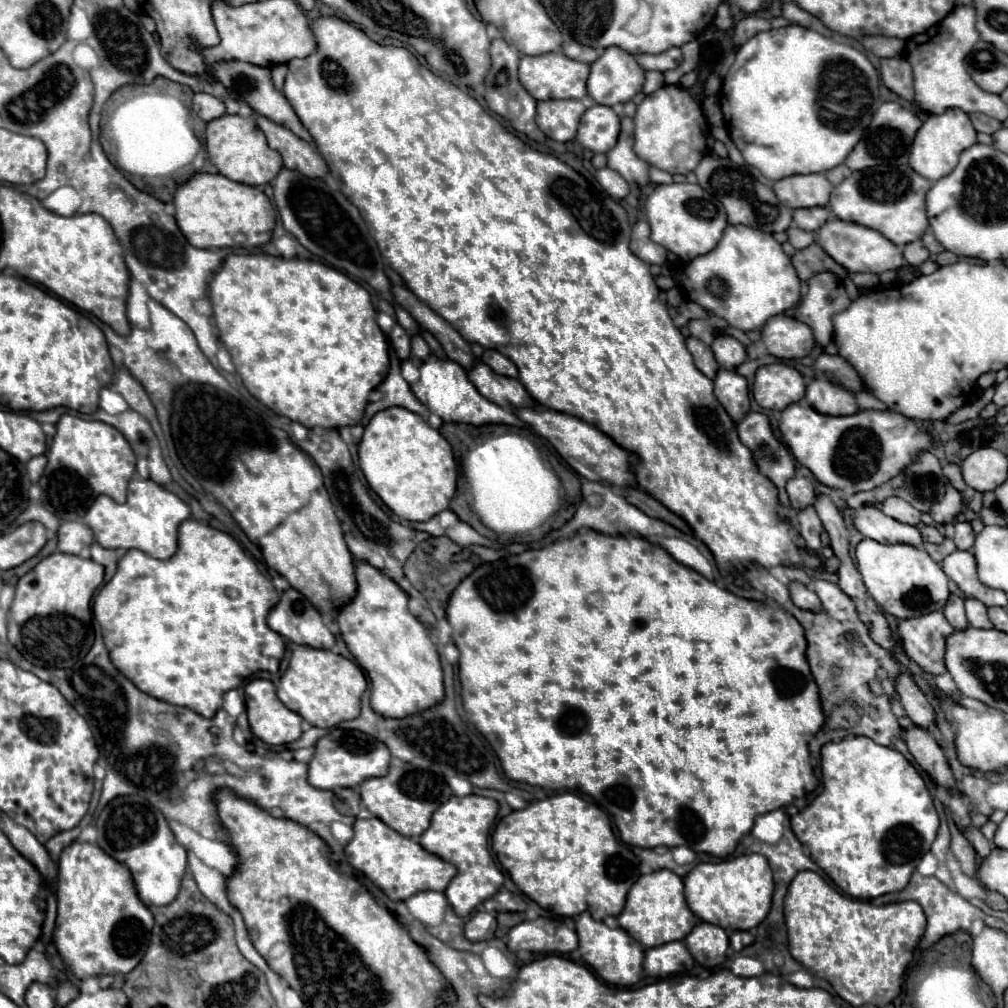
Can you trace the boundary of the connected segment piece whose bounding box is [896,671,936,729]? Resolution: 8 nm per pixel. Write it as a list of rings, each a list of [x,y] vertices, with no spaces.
[[[904,671],[898,679],[896,679],[896,691],[898,691],[898,699],[906,709],[906,715],[922,729],[928,729],[930,725],[936,723],[936,711],[932,709],[932,705],[928,703],[926,695],[918,689],[918,685],[912,681],[910,673]]]

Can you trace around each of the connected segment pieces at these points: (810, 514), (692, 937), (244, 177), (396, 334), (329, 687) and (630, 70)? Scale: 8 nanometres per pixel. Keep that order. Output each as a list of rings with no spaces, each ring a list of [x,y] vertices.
[[[808,505],[806,509],[796,513],[796,527],[798,527],[806,547],[810,551],[818,551],[820,549],[820,531],[824,527],[822,527],[822,521],[816,515],[816,509],[812,505]]]
[[[698,923],[684,939],[684,943],[692,951],[692,957],[704,967],[722,965],[726,961],[726,951],[730,947],[726,931],[710,923]]]
[[[222,115],[220,119],[214,119],[208,123],[206,129],[206,149],[210,161],[216,165],[220,175],[244,183],[244,185],[266,185],[270,183],[282,165],[282,157],[278,151],[272,151],[266,143],[266,135],[256,125],[256,119],[240,117],[240,115]]]
[[[400,323],[394,325],[394,329],[392,329],[392,333],[390,333],[388,339],[390,339],[390,343],[392,343],[398,359],[404,361],[404,359],[410,357],[410,335],[404,331],[404,327]]]
[[[298,645],[292,651],[292,659],[282,675],[282,683],[278,685],[278,697],[290,711],[304,717],[310,725],[328,729],[360,715],[360,697],[366,687],[366,677],[354,661],[326,649]]]
[[[608,47],[590,69],[588,95],[600,105],[616,105],[630,101],[644,85],[644,69],[634,55],[620,47]]]

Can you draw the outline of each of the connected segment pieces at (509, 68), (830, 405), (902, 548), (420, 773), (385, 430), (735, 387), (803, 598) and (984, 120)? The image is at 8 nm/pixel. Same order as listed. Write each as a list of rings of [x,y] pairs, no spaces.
[[[494,39],[492,47],[490,47],[490,55],[492,55],[492,67],[484,79],[484,99],[488,103],[488,109],[494,111],[496,115],[504,117],[516,131],[528,135],[530,139],[534,139],[536,143],[544,143],[546,135],[538,129],[534,117],[536,117],[536,99],[520,85],[518,81],[518,61],[520,61],[520,53],[508,45],[504,39]]]
[[[824,377],[814,379],[806,387],[806,401],[824,415],[854,415],[860,409],[850,391]]]
[[[864,539],[856,547],[856,565],[864,579],[868,595],[884,611],[892,613],[898,619],[940,611],[948,601],[948,577],[924,549],[902,543],[882,545],[874,539]]]
[[[410,763],[402,767],[390,767],[390,773],[386,777],[366,779],[364,783],[360,783],[358,793],[362,797],[364,807],[368,809],[362,812],[363,819],[371,818],[374,815],[382,819],[388,827],[392,827],[394,831],[406,837],[412,837],[412,839],[418,839],[428,829],[432,813],[452,797],[452,791],[442,775],[434,775],[432,771],[416,769]]]
[[[390,407],[372,417],[358,445],[358,459],[372,491],[400,519],[428,521],[448,509],[454,497],[456,463],[450,443],[420,415],[404,407]]]
[[[720,369],[714,377],[714,395],[722,403],[722,407],[728,411],[734,423],[744,419],[744,415],[750,411],[750,395],[748,395],[748,383],[742,375],[736,371]]]
[[[790,583],[790,597],[796,607],[804,611],[822,611],[822,603],[814,591],[808,591],[802,583]]]
[[[972,113],[970,119],[972,119],[972,125],[976,127],[976,131],[988,133],[988,135],[992,135],[994,131],[998,131],[998,129],[1002,127],[1002,123],[1000,123],[998,119],[988,117],[988,115],[984,115],[984,113]]]

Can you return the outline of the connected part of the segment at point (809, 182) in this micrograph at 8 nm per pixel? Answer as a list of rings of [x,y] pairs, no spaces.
[[[820,173],[814,175],[792,175],[772,185],[780,203],[792,209],[800,207],[826,207],[834,185]]]

